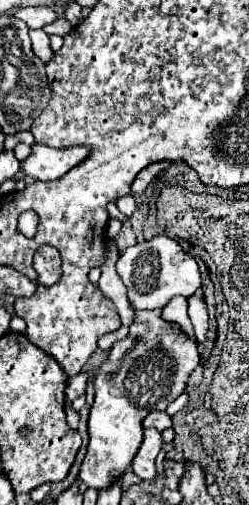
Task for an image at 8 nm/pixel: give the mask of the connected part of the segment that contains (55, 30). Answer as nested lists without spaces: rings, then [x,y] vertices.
[[[57,18],[55,22],[51,22],[51,24],[47,24],[47,28],[43,28],[47,34],[59,34],[59,36],[65,36],[69,30],[71,30],[73,26],[67,22],[67,20],[63,20],[63,18]]]

